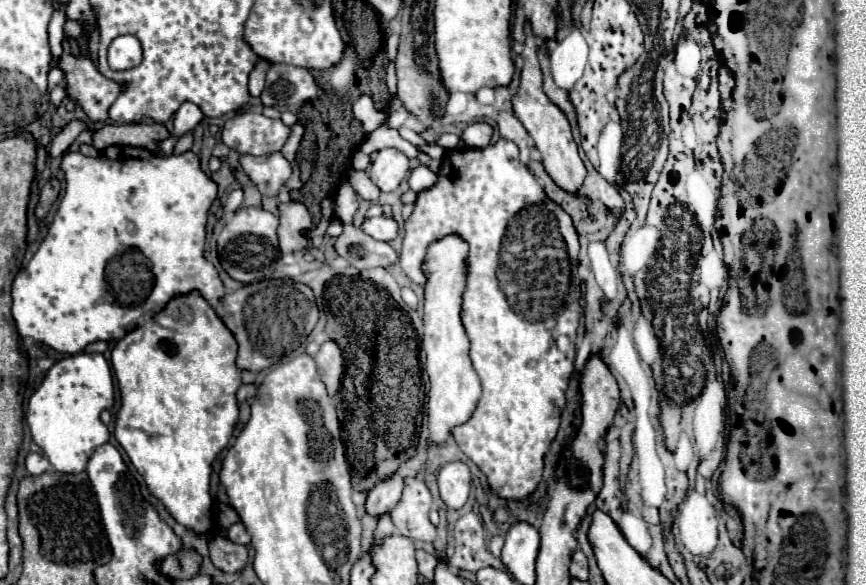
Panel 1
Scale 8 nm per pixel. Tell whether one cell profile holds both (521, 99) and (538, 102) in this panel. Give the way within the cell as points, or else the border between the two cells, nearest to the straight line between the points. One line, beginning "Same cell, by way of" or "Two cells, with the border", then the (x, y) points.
Same cell, by way of (530, 104)

